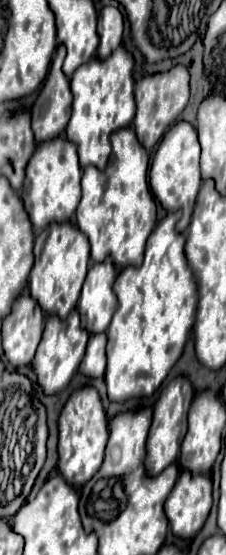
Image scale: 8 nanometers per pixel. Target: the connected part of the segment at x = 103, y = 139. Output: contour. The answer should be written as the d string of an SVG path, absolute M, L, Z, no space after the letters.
M119 47L109 59L93 59L75 71L71 79L73 113L65 133L67 139L77 145L81 167L93 165L105 169L111 155L111 133L129 127L135 117L133 85L133 57L123 47Z

